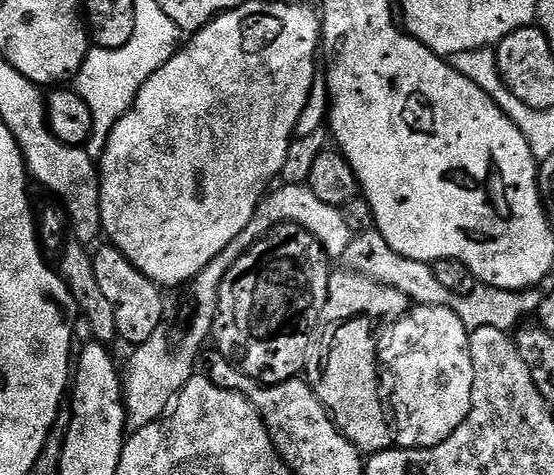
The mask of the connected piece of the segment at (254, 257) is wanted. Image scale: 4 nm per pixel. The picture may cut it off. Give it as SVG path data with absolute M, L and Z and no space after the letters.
M276 226L224 274L212 344L244 376L263 386L285 384L306 367L312 333L329 298L332 261L307 228Z

